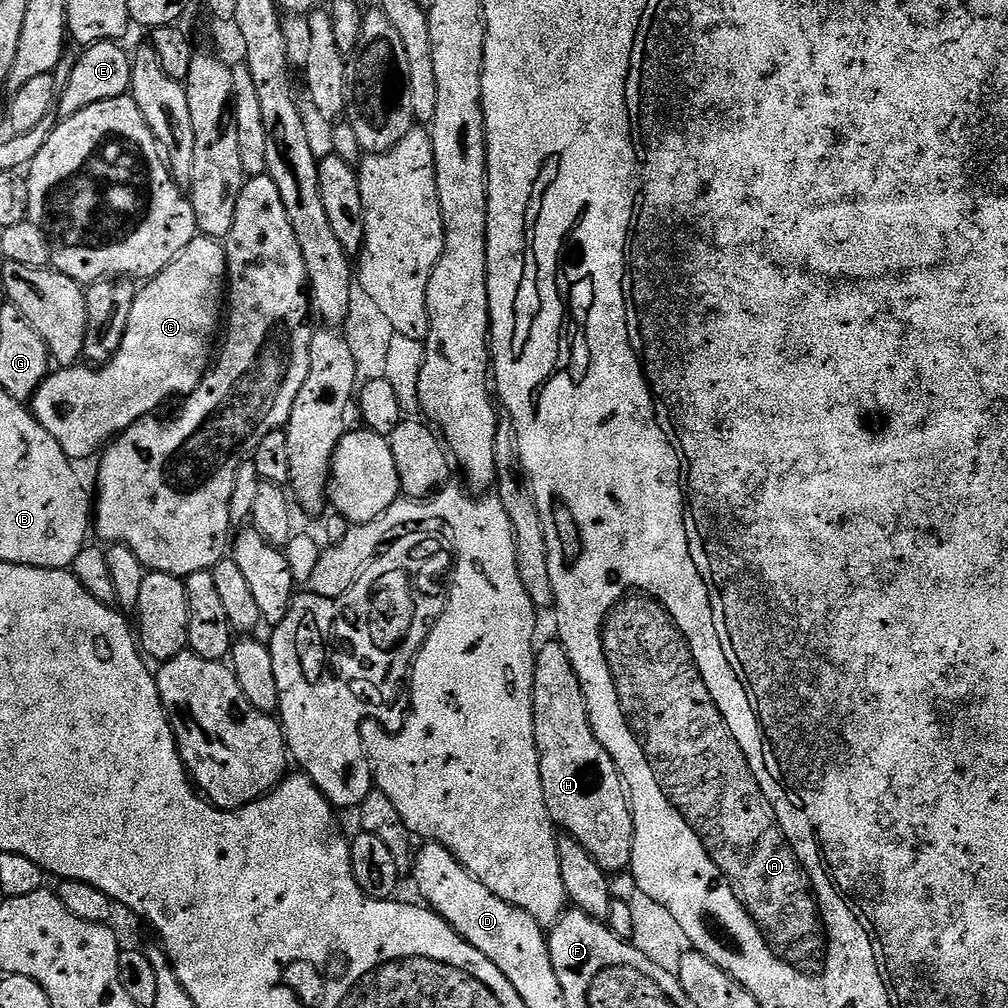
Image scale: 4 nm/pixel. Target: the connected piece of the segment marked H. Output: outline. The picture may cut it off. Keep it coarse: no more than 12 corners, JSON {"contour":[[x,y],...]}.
{"contour":[[559,639],[532,709],[553,825],[615,874],[634,822]]}

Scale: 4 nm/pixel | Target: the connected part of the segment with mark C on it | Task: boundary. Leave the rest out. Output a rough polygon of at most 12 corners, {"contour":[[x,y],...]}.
{"contour":[[197,234],[137,291],[110,363],[64,366],[30,411],[95,457],[198,387],[222,324],[223,243]]}

